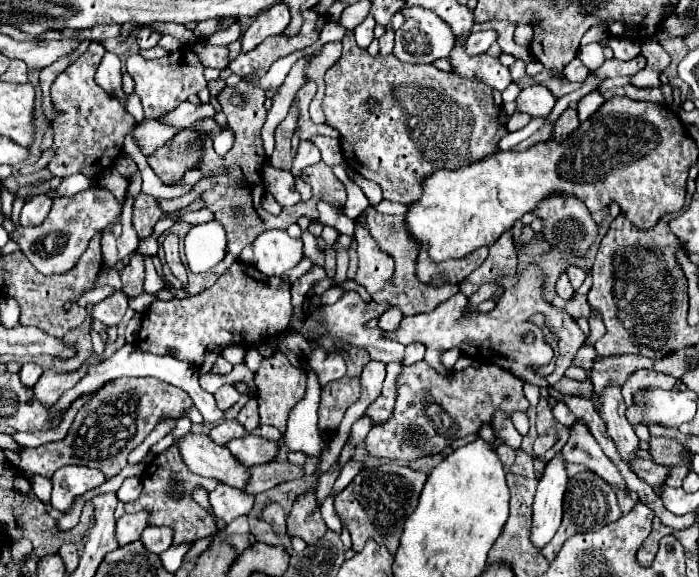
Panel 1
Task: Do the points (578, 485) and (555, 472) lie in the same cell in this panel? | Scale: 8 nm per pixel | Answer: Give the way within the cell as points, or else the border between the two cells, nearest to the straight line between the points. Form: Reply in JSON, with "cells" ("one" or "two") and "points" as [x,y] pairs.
{"cells":"two","points":[[541,549],[549,544],[561,525],[563,500],[568,478]]}

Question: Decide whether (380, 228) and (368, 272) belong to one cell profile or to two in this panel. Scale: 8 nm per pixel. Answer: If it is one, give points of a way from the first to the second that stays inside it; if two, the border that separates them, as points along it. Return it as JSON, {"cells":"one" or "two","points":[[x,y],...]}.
{"cells":"two","points":[[356,225],[365,225],[370,230],[373,238],[376,240],[376,243],[379,245],[379,248],[383,252],[390,254],[393,257],[394,261]]}

